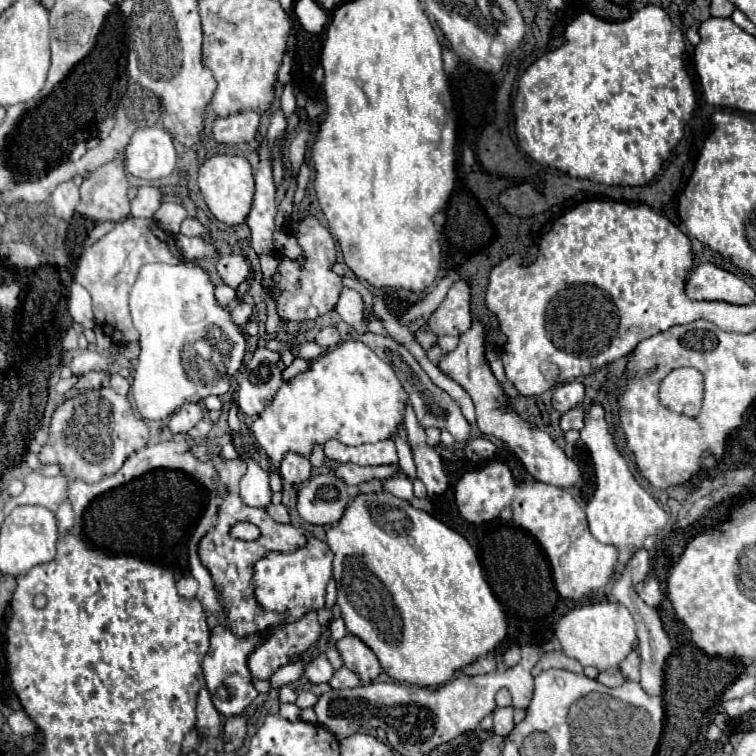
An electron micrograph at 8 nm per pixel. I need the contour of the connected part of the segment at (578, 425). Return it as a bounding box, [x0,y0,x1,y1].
[561,407,585,431]

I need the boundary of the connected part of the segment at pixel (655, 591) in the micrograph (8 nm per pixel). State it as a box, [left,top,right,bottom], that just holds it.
[639,577,663,607]

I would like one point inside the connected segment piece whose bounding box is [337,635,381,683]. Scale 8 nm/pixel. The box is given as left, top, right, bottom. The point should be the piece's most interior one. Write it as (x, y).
(358, 657)

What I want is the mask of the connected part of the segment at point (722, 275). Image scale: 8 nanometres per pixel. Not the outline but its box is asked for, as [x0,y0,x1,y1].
[685,263,755,305]

